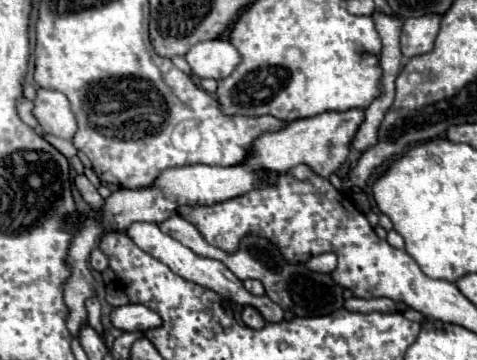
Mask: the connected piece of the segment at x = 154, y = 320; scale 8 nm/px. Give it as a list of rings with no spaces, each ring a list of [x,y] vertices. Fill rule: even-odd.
[[[142,304],[118,306],[112,310],[110,320],[112,326],[122,332],[144,332],[148,328],[156,328],[162,324],[160,316]]]

